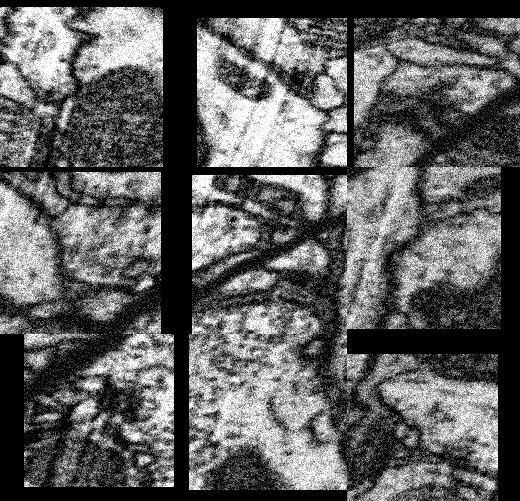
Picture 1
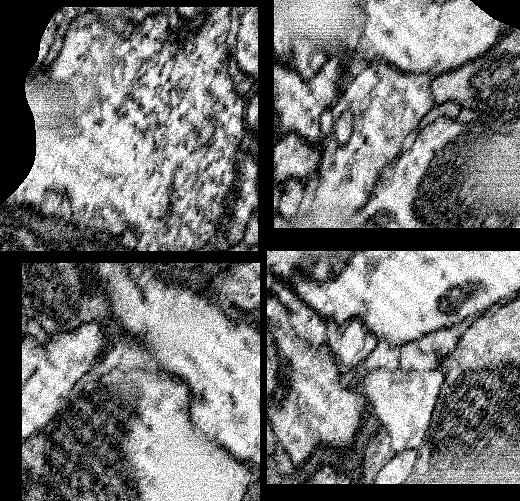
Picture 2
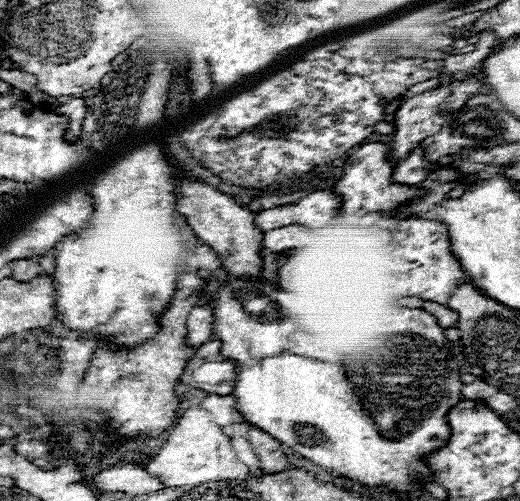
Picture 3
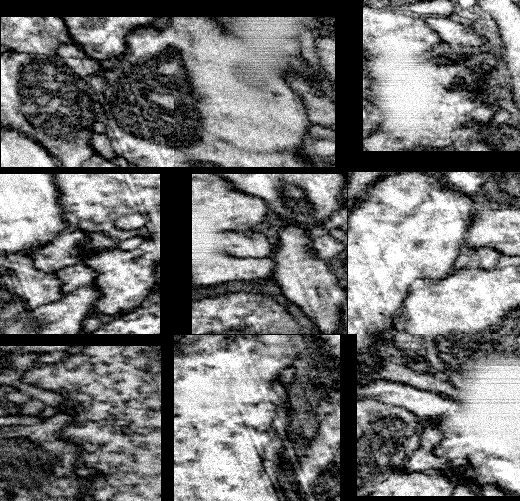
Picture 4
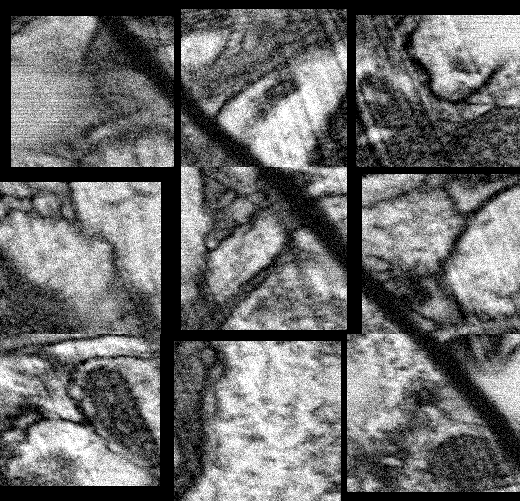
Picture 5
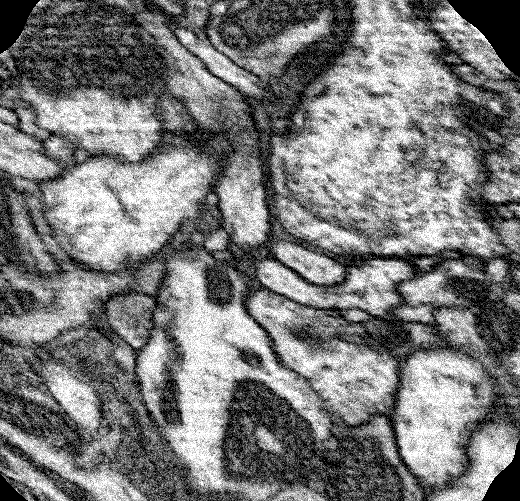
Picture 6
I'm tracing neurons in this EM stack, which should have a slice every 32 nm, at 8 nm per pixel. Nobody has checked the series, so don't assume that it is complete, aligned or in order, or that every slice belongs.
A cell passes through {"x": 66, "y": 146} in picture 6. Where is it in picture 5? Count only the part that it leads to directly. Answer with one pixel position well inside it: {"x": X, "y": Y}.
{"x": 44, "y": 205}

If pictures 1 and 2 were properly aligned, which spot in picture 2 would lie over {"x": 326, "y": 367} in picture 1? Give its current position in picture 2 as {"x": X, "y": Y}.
{"x": 106, "y": 236}

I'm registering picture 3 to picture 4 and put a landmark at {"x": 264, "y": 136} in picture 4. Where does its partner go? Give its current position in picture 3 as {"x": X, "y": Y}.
{"x": 274, "y": 374}

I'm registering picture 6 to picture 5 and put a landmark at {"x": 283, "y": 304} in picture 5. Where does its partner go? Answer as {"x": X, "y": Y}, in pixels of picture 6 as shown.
{"x": 306, "y": 193}

